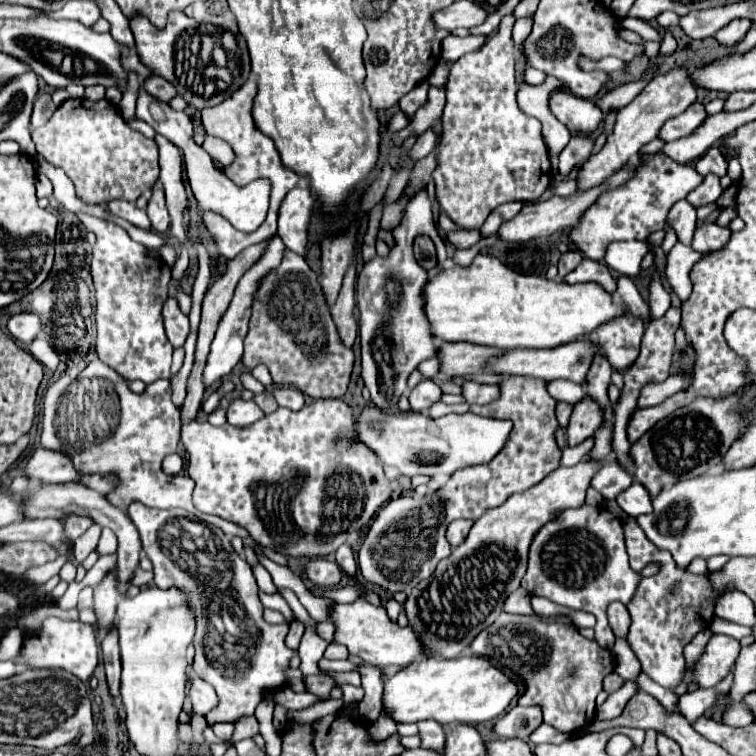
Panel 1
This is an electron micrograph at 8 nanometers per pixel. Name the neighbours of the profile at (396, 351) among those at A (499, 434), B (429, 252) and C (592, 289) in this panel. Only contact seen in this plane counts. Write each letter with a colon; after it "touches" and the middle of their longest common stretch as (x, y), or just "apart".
A: touches (382, 409)
B: touches (413, 252)
C: touches (425, 312)

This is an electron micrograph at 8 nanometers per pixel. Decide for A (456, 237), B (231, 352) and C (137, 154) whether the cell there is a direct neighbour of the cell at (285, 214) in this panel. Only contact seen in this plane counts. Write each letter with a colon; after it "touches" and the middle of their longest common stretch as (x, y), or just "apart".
A: apart
B: touches (283, 241)
C: apart

